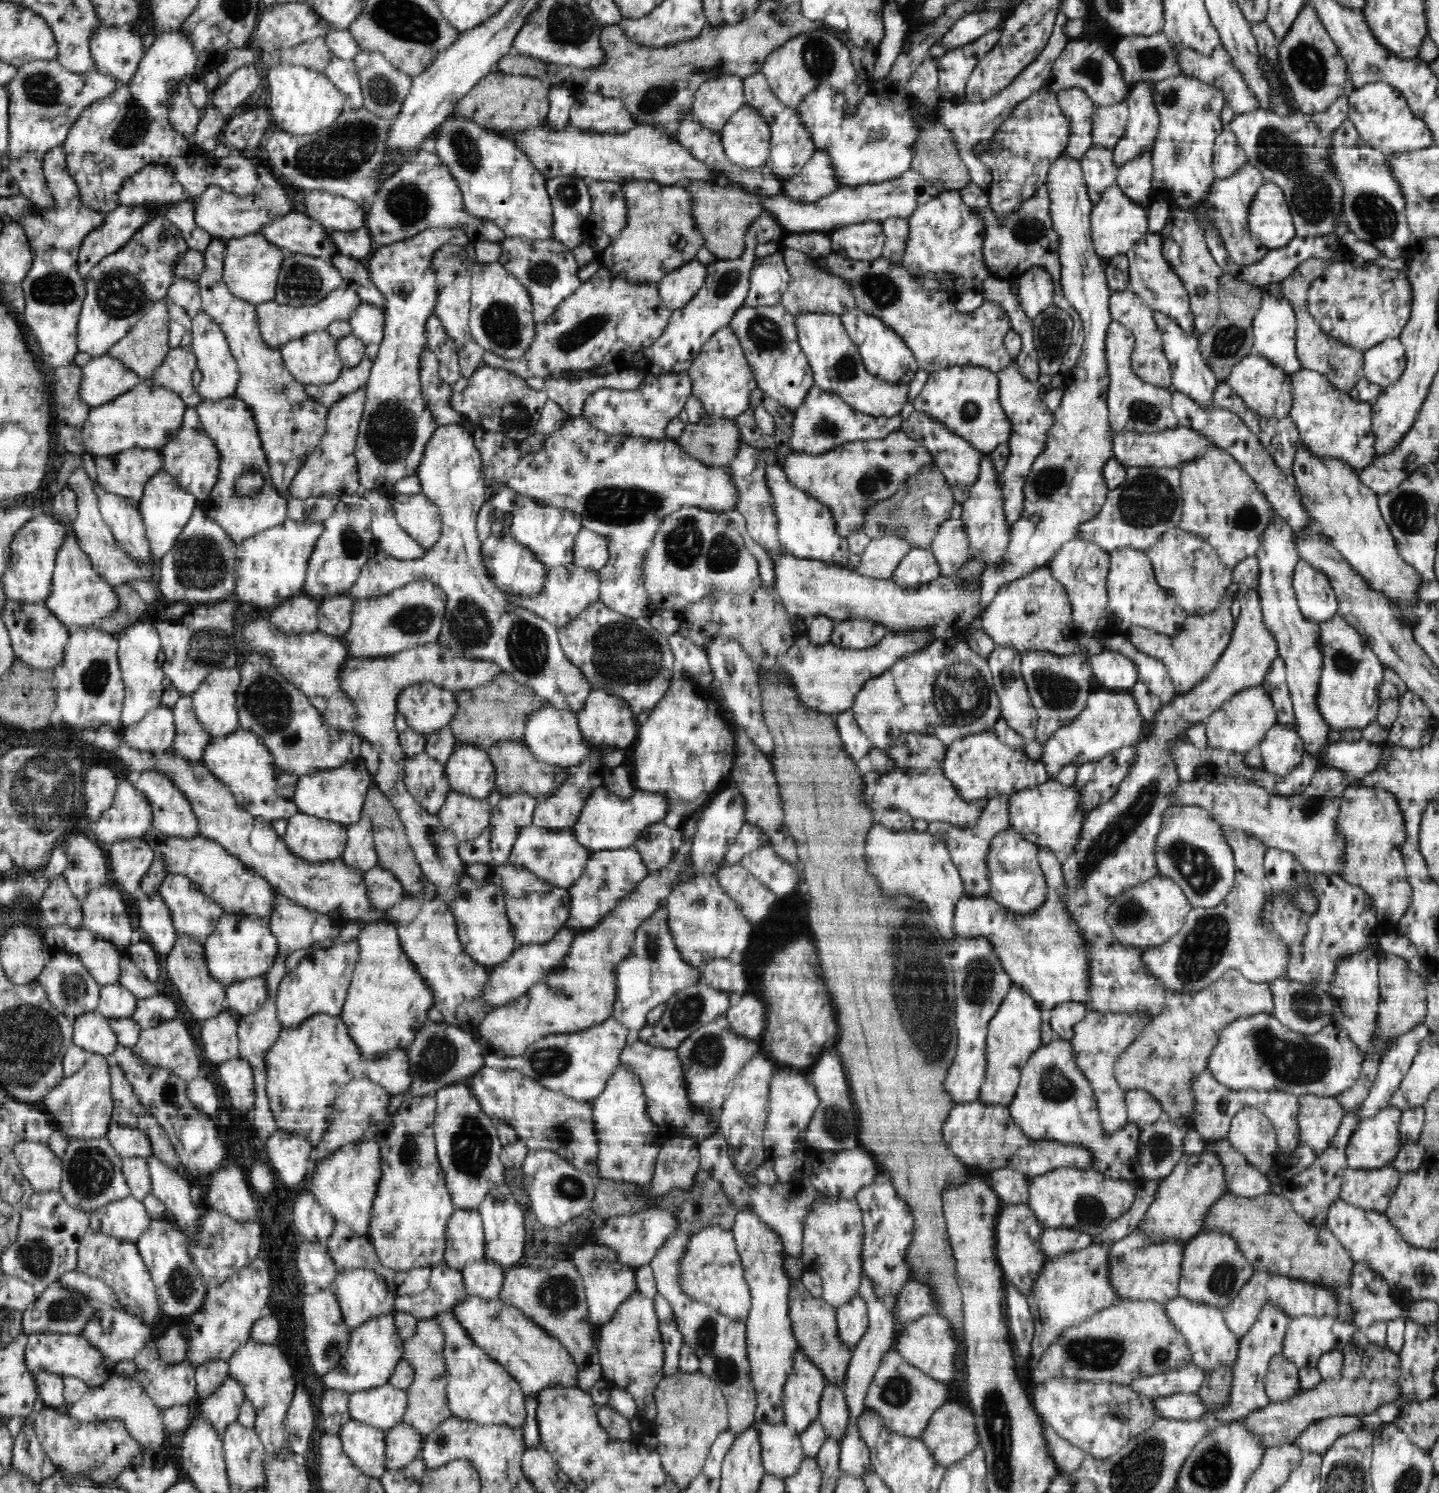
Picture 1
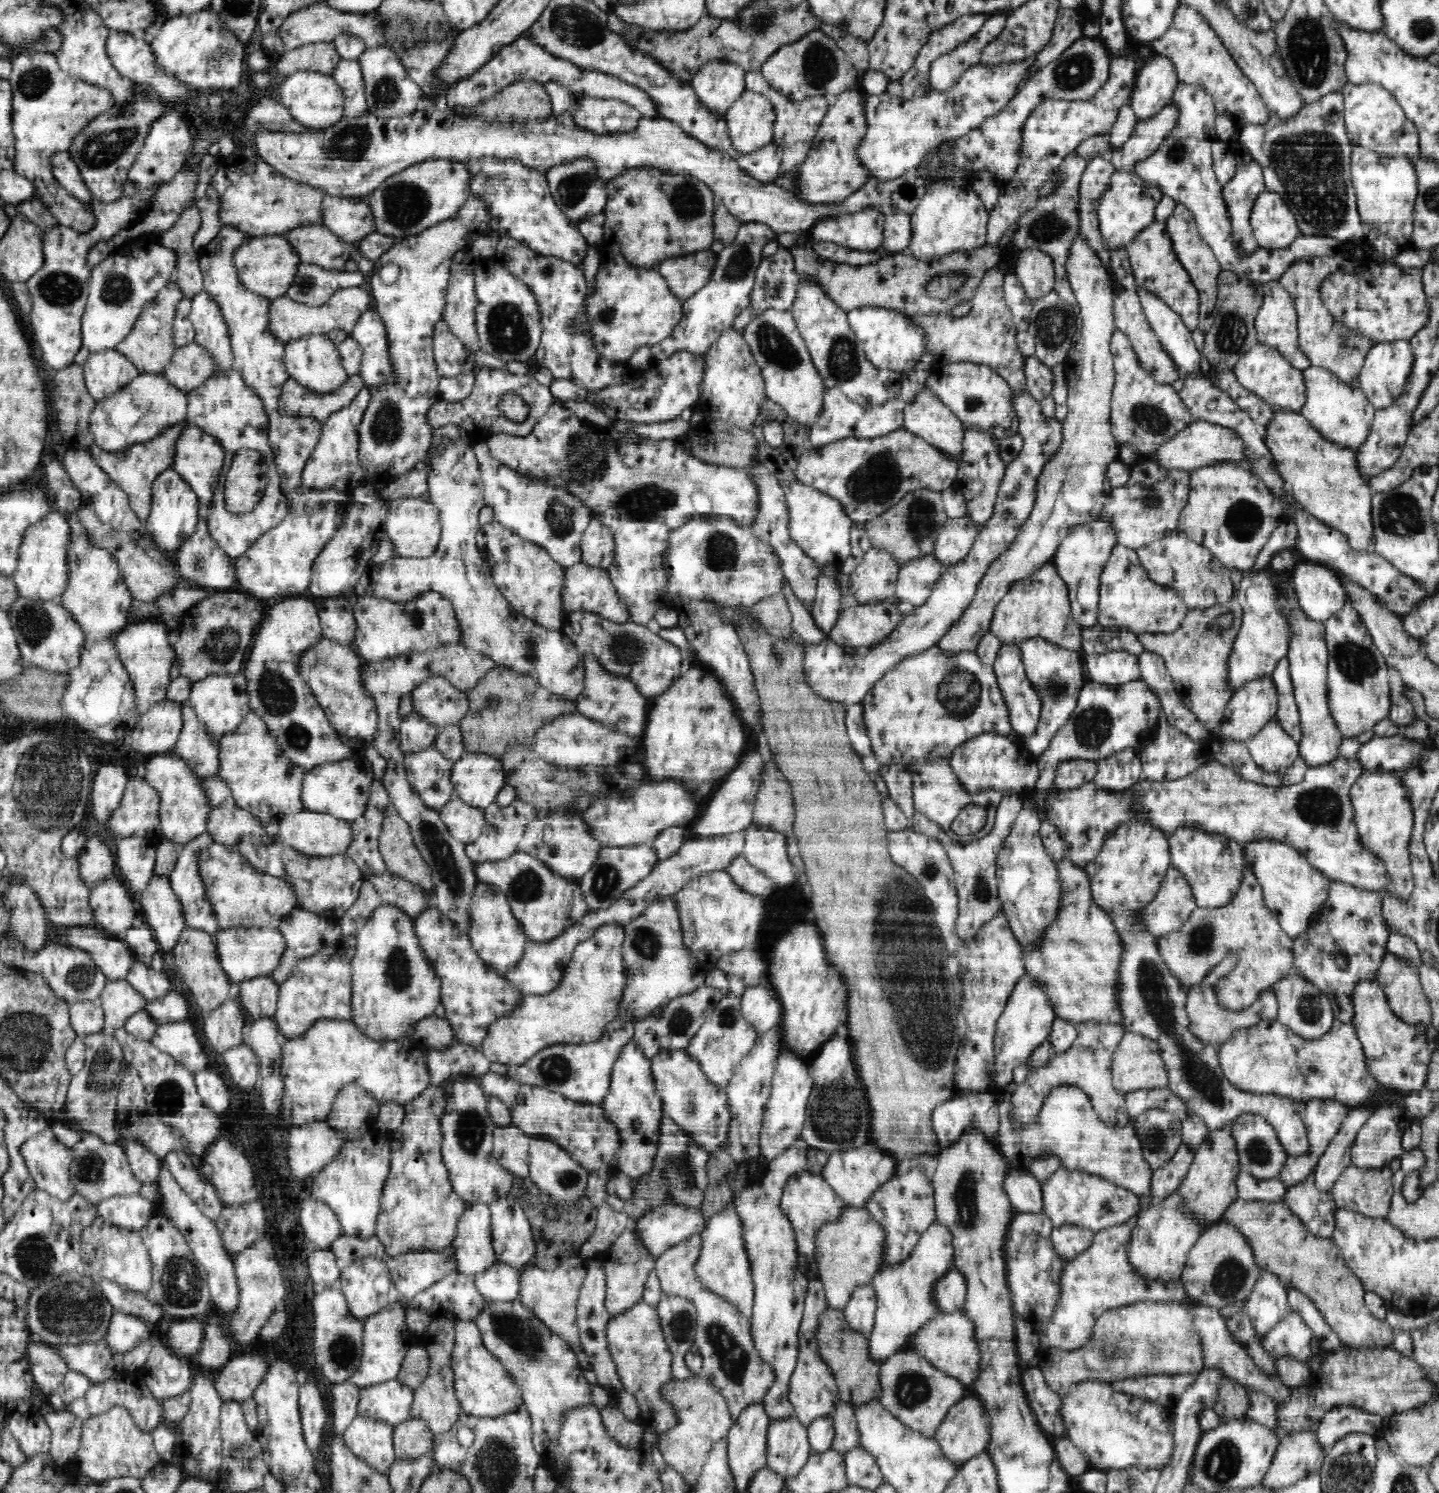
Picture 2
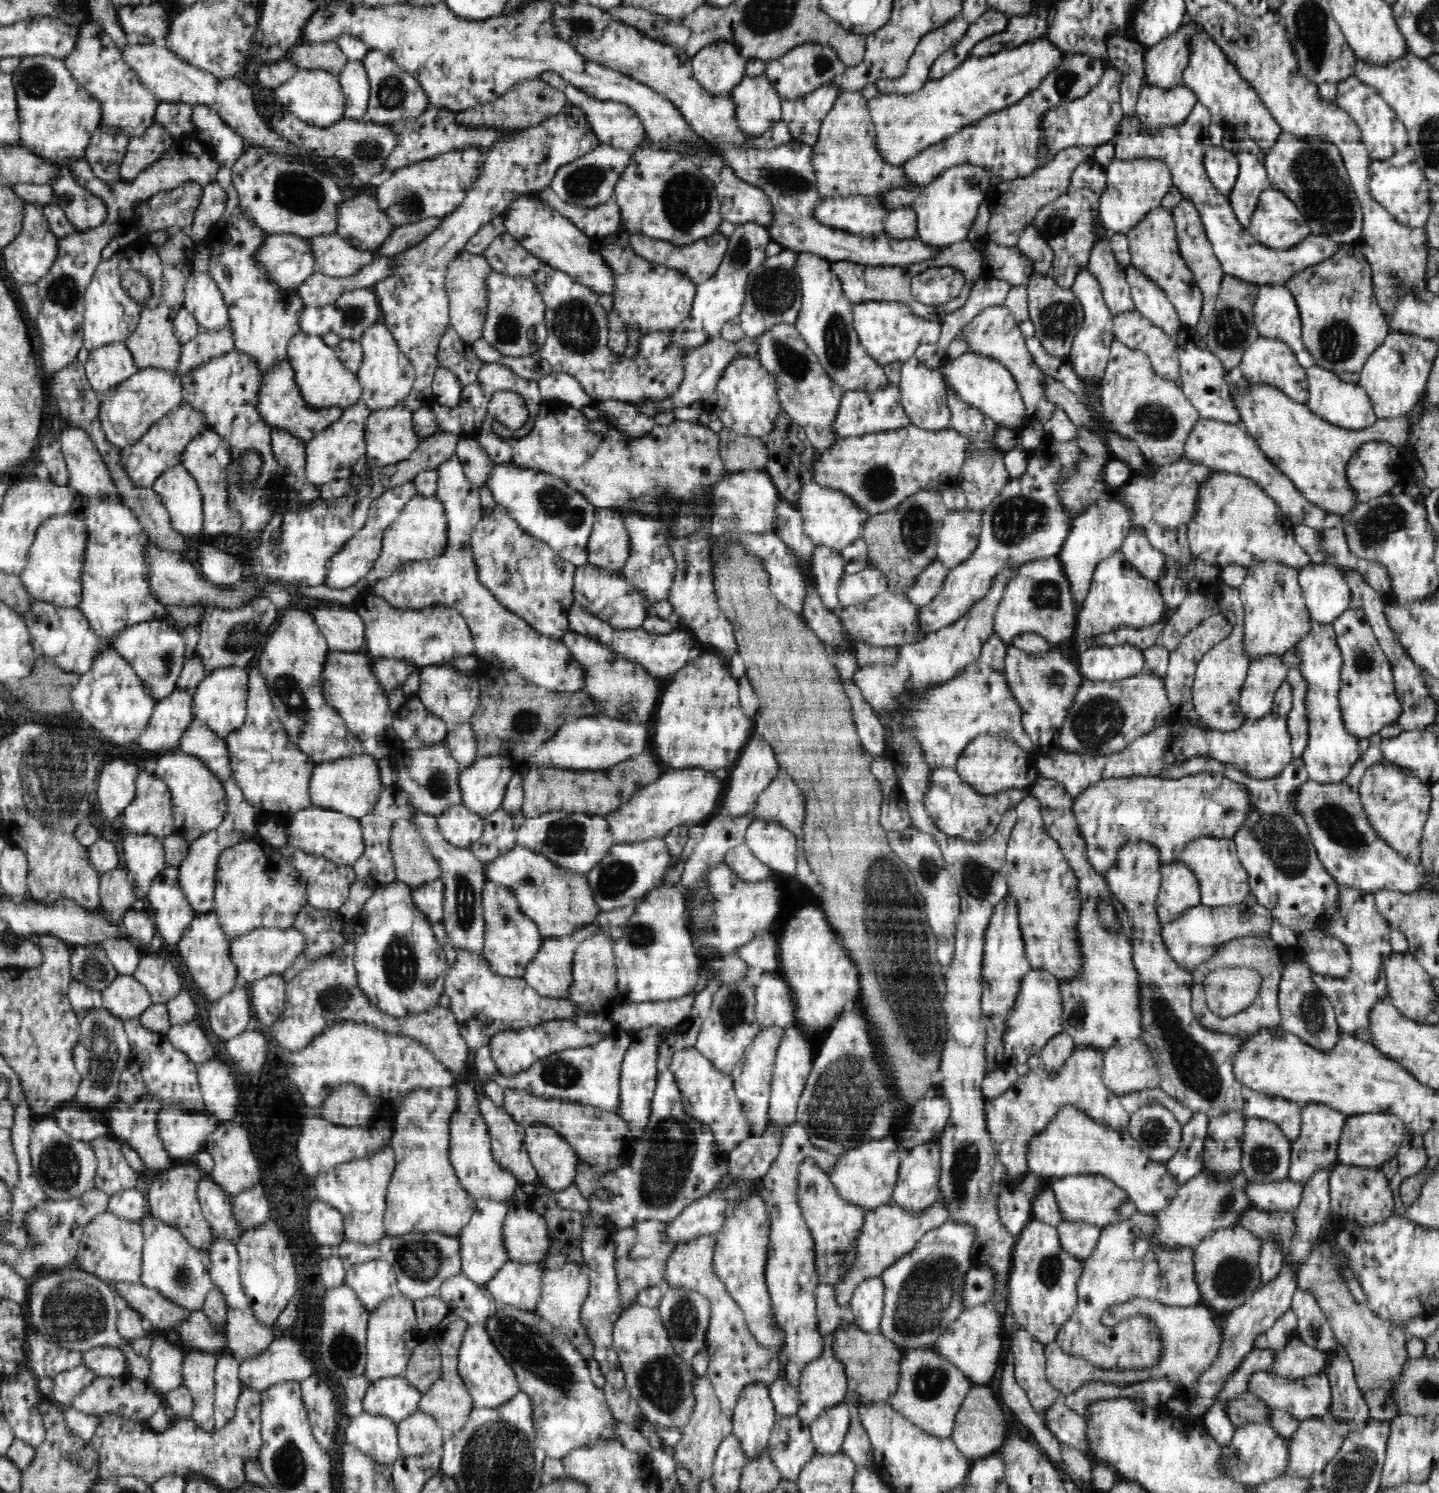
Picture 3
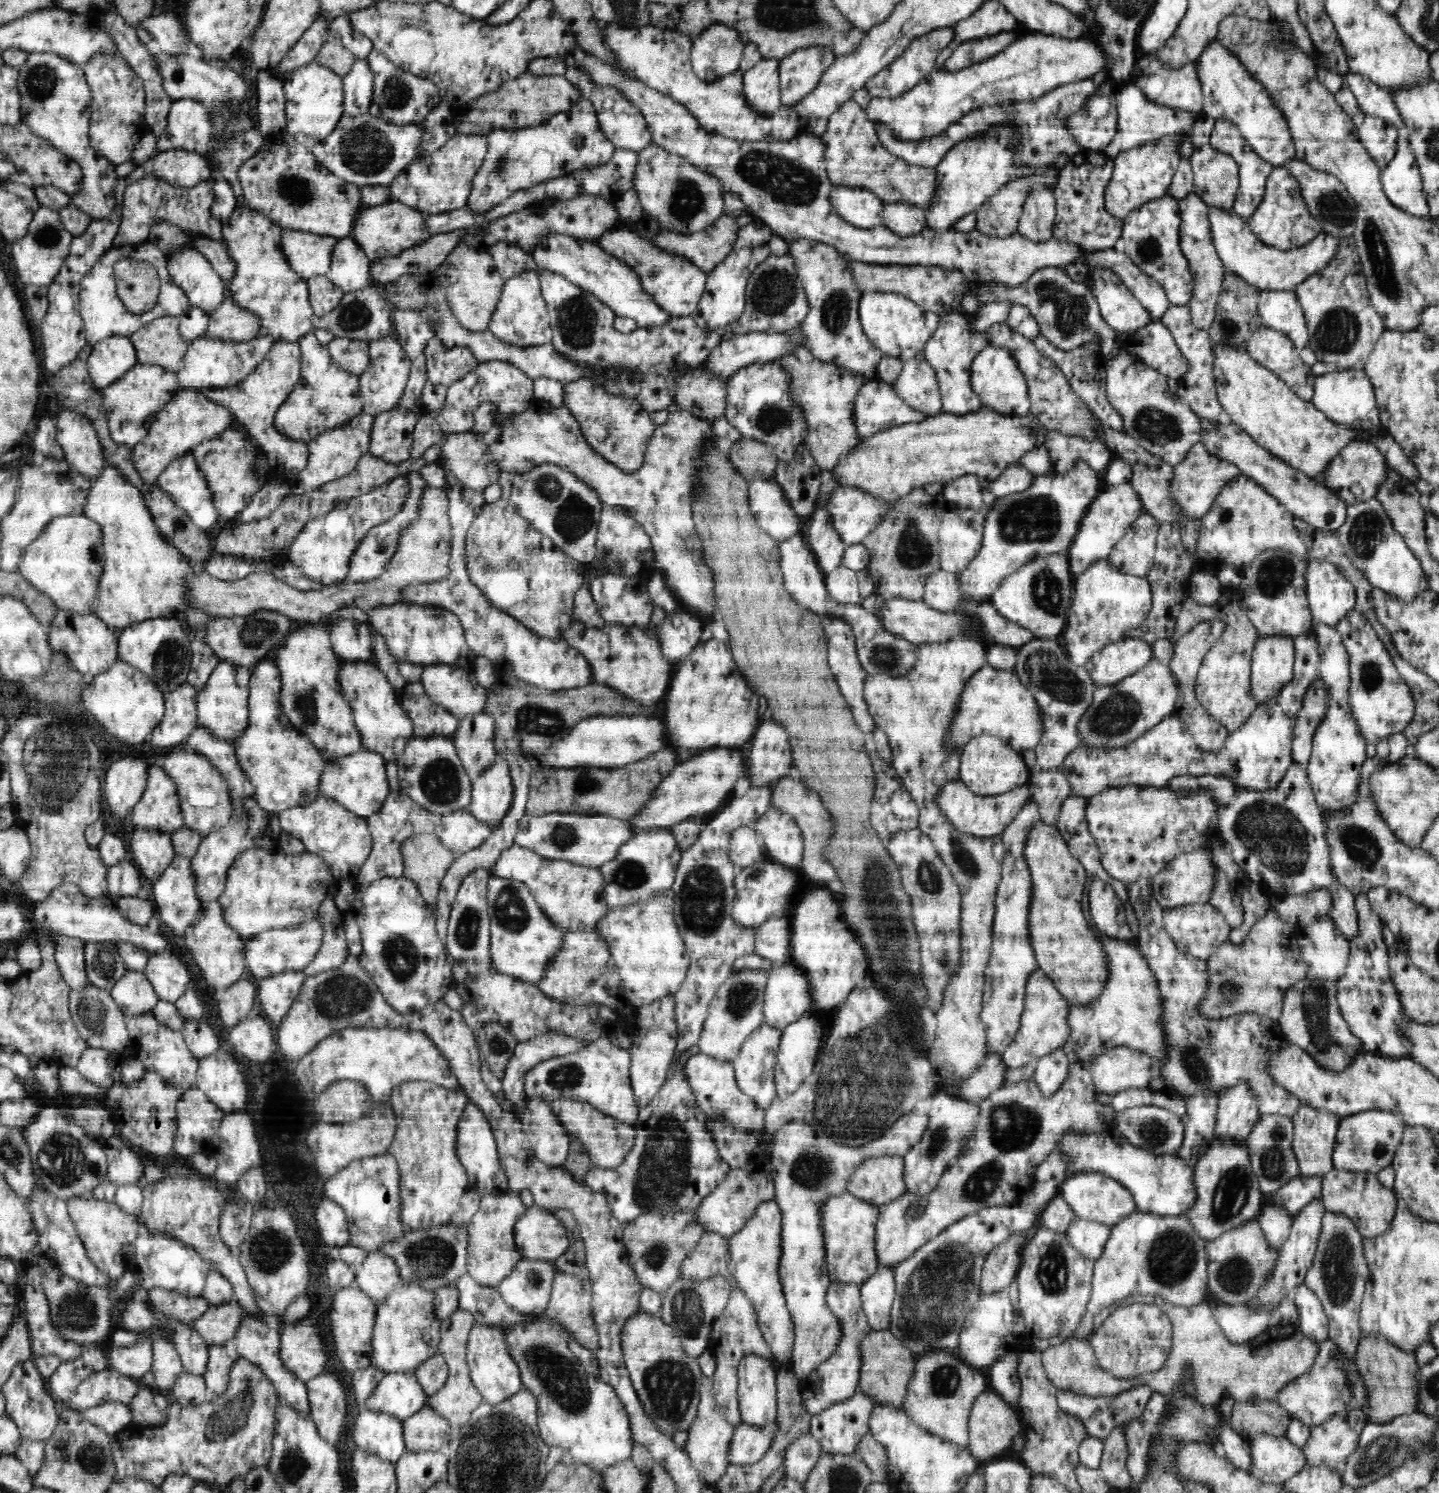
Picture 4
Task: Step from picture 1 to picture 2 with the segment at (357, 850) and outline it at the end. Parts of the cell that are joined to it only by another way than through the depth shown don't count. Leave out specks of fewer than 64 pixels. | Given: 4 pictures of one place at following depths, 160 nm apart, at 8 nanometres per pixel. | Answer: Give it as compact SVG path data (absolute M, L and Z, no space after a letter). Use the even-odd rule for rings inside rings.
M374 780L366 812L351 822L353 841L346 855L358 865L366 878L388 872L385 860L379 851L383 812L388 805L392 805L389 793L383 783Z

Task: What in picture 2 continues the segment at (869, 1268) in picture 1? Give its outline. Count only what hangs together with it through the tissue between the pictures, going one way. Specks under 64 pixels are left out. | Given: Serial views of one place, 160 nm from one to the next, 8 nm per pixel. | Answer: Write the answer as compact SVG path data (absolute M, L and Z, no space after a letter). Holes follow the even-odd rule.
M909 1171L892 1177L870 1197L866 1207L871 1217L883 1226L883 1264L894 1265L905 1261L913 1252L921 1234L937 1220L935 1215L935 1193L932 1187L932 1172Z

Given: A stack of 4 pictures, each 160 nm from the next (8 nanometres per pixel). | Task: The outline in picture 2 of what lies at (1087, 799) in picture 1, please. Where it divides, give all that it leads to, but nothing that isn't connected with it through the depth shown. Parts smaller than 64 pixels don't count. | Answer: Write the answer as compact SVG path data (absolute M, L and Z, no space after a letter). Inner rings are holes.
M1130 747L1097 761L1098 770L1093 781L1107 792L1129 789L1143 777L1140 753L1139 748Z

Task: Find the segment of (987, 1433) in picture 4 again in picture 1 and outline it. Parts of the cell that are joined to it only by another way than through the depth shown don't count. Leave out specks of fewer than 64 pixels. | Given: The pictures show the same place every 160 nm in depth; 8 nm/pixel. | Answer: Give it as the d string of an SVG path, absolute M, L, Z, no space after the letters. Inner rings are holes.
M947 1403L934 1412L920 1437L938 1464L947 1468L979 1447L977 1433L971 1407Z

